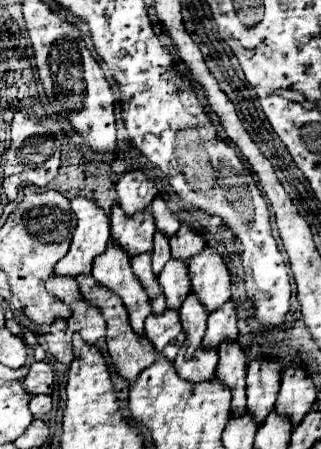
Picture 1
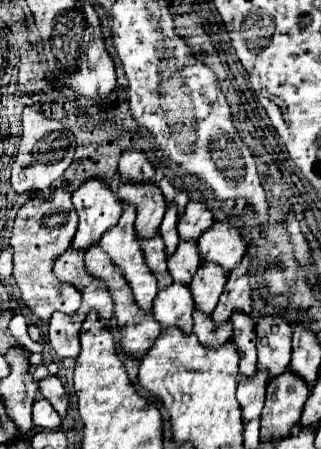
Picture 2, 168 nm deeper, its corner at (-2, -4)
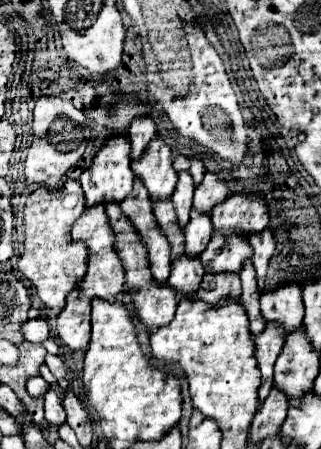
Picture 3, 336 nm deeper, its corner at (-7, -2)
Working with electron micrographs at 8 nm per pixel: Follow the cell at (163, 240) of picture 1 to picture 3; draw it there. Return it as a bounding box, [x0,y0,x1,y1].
[172,172,194,228]

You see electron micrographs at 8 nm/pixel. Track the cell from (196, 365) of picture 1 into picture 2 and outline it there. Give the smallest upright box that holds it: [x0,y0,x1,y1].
[193,312,231,348]

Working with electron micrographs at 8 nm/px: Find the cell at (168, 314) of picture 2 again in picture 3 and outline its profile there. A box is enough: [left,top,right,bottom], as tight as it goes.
[168,254,206,298]

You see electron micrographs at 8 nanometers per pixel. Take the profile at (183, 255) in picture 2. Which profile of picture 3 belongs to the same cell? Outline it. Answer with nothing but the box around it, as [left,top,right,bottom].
[184,210,212,256]

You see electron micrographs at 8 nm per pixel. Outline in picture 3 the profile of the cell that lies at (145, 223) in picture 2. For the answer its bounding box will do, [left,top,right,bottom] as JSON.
[132,136,178,202]

